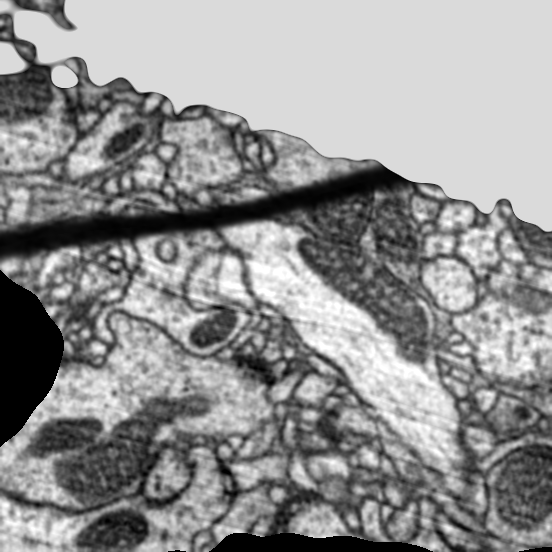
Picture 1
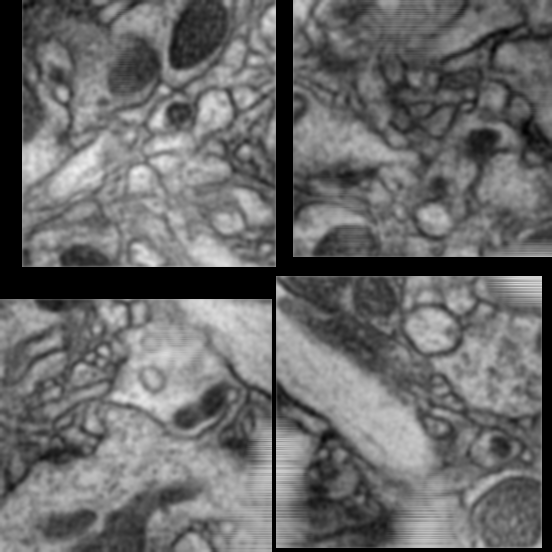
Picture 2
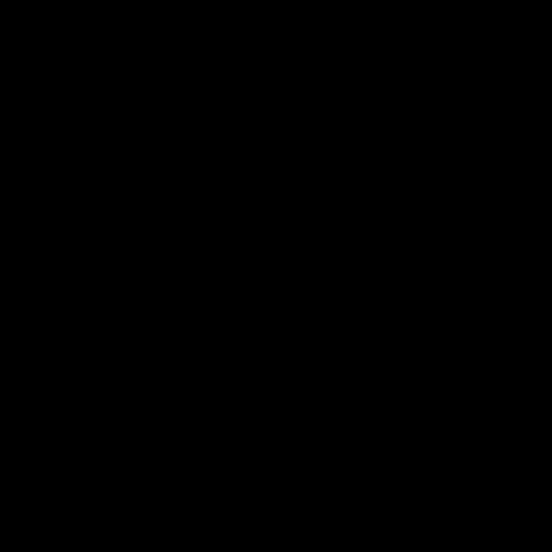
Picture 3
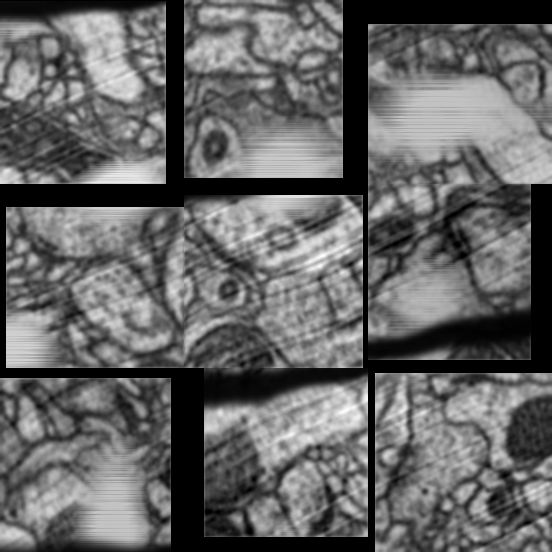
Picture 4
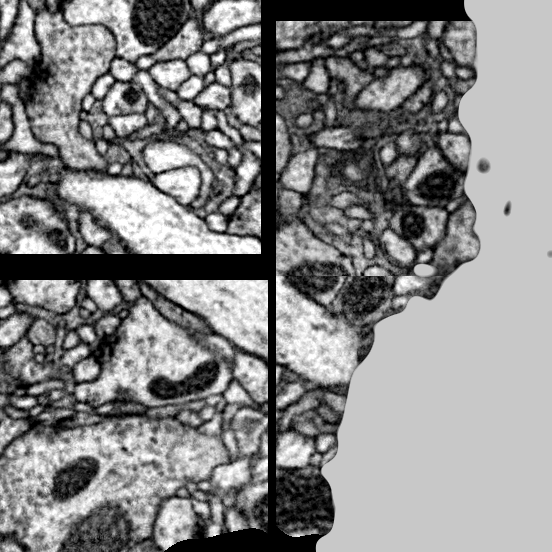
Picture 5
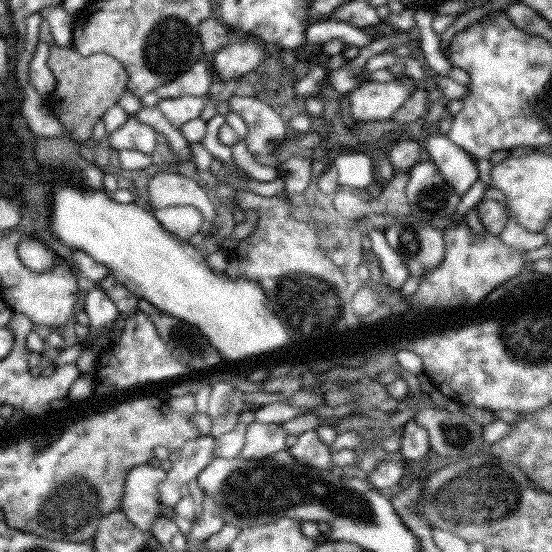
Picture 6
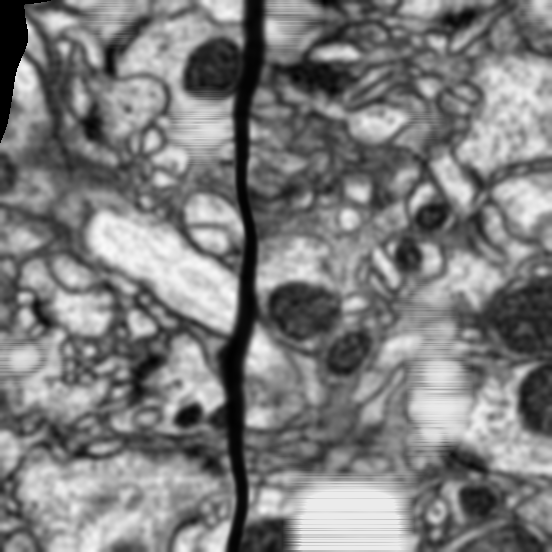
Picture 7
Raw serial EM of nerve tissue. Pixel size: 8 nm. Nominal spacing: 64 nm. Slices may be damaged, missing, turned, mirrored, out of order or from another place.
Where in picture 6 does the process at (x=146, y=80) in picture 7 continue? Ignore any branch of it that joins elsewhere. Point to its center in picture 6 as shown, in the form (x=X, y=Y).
(x=86, y=87)

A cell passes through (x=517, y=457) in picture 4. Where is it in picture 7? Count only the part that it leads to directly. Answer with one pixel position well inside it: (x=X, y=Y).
(x=204, y=61)

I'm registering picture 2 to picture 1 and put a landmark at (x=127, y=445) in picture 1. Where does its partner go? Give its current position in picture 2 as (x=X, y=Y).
(x=121, y=533)

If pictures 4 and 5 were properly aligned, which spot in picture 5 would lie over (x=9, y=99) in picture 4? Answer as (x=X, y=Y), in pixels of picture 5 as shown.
(x=288, y=465)

